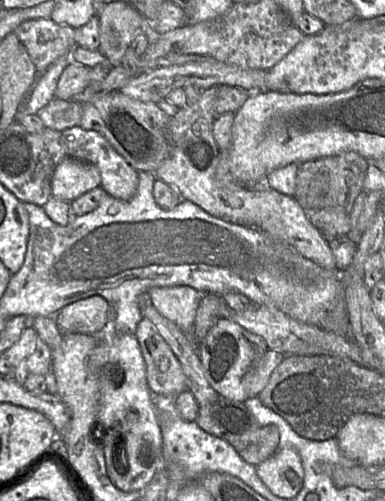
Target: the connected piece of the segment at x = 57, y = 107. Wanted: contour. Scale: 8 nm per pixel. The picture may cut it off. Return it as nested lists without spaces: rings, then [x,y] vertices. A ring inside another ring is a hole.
[[[54,97],[36,115],[48,128],[63,131],[79,126],[82,116],[82,104]]]

